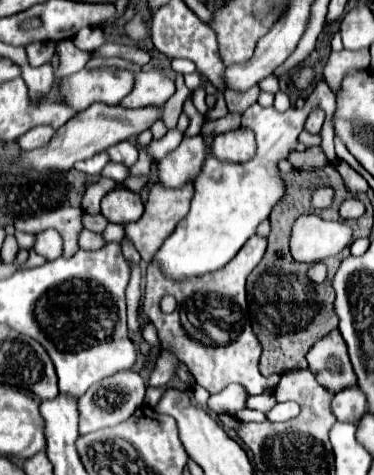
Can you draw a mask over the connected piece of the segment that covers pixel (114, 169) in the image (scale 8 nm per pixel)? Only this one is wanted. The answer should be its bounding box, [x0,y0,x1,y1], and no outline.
[101,162,129,182]

